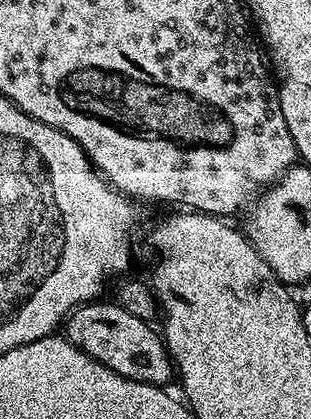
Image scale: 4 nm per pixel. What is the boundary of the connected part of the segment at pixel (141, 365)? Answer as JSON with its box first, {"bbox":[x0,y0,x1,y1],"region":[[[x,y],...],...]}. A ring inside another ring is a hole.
{"bbox":[64,301,171,385],"region":[[[94,301],[78,306],[64,320],[64,338],[95,361],[107,365],[115,373],[131,381],[154,385],[168,384],[169,375],[171,379],[171,360],[164,338],[158,332],[156,335],[146,320],[135,317],[135,313],[127,313],[127,309],[123,309],[115,301],[101,302]]]}

